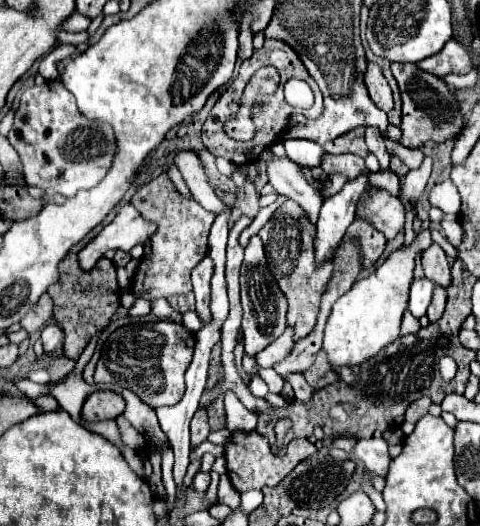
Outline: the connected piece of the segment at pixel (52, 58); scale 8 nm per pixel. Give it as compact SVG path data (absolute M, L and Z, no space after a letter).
M60 45L58 49L52 49L46 57L42 57L38 73L40 73L44 79L48 79L48 81L58 79L58 69L56 69L56 63L58 63L58 61L62 61L64 57L72 55L72 53L74 53L74 49L76 49L74 45Z

